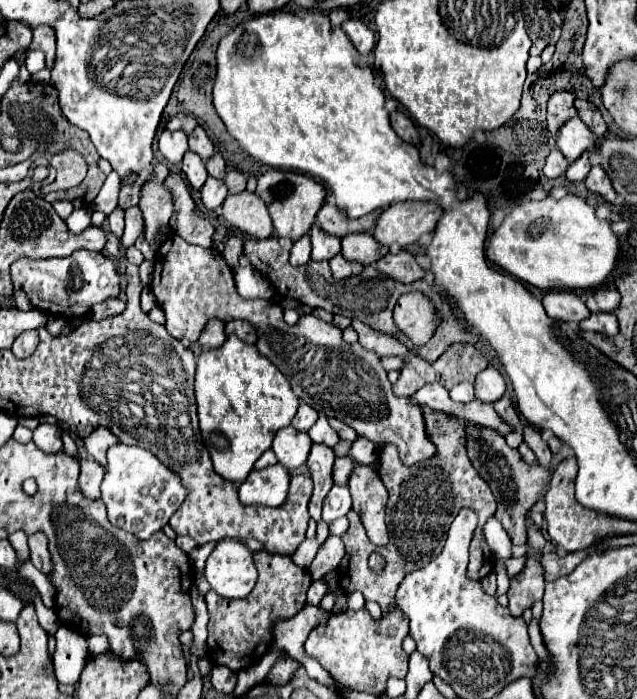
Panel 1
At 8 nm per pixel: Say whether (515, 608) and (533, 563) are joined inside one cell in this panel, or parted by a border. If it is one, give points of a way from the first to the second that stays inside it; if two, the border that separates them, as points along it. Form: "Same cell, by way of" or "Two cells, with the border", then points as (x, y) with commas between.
Same cell, by way of (513, 606)

